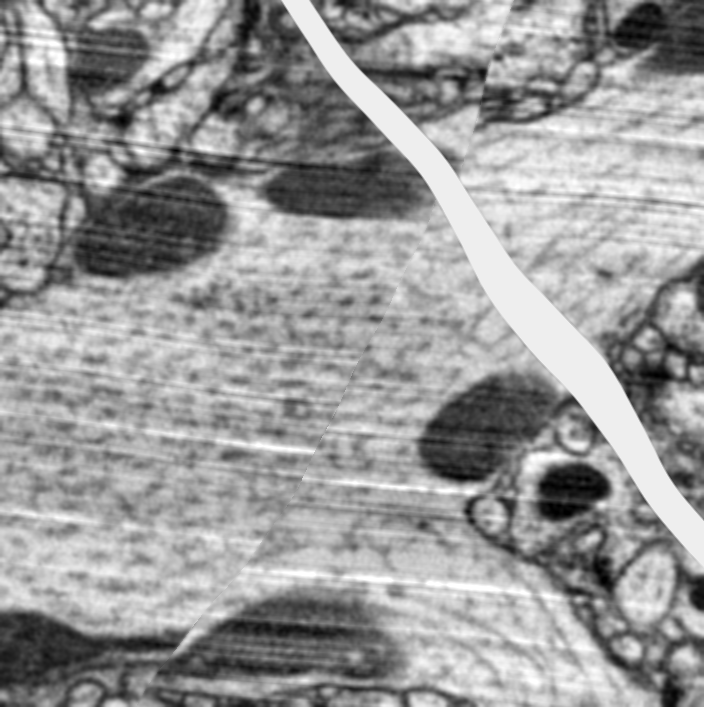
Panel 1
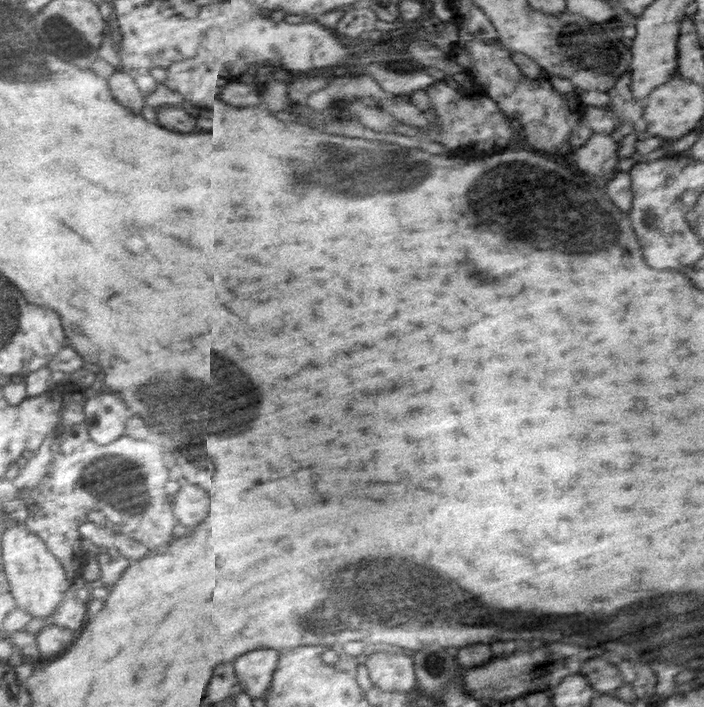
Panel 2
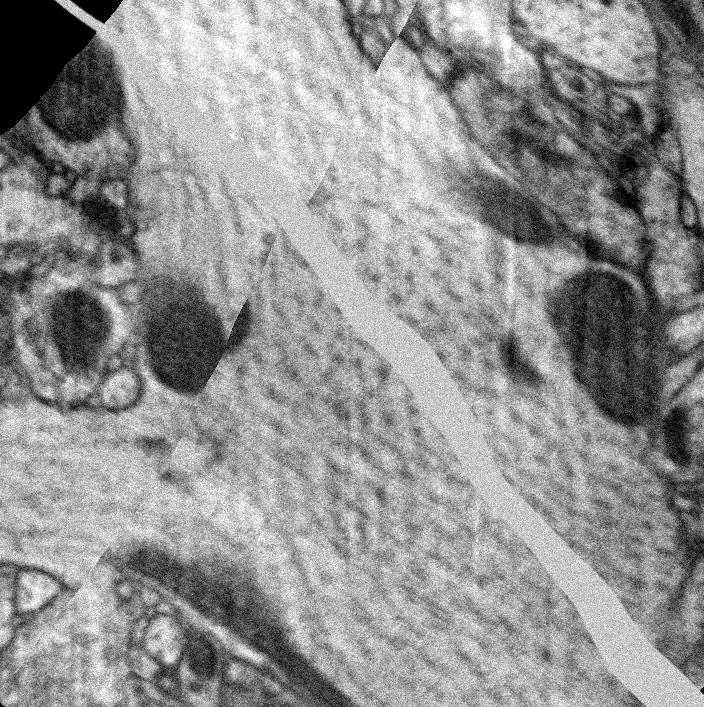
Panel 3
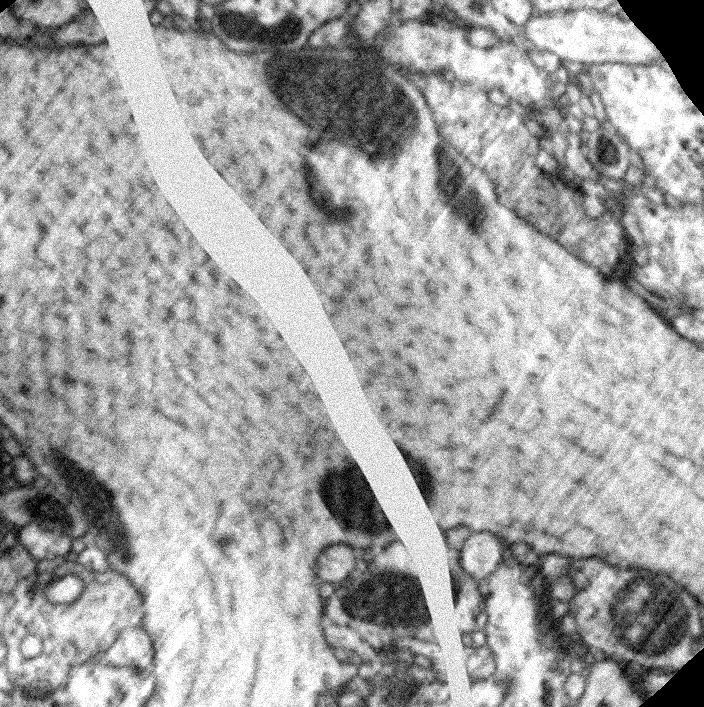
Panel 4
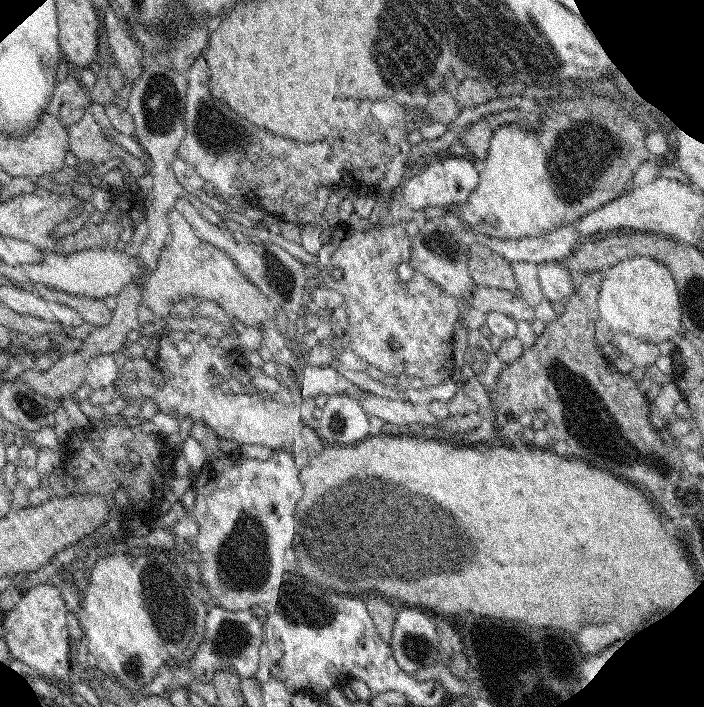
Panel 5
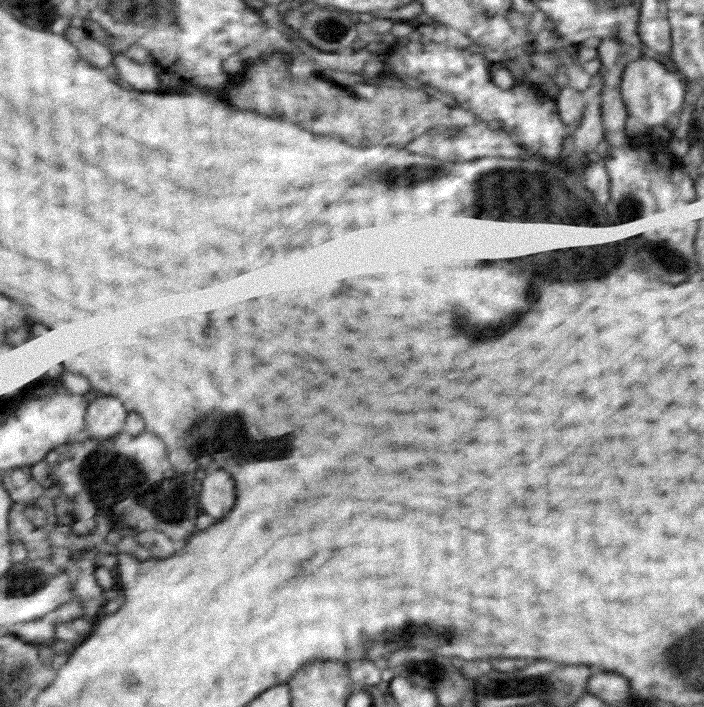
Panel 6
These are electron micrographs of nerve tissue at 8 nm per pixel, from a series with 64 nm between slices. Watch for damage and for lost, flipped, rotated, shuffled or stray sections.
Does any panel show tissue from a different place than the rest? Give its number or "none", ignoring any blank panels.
5

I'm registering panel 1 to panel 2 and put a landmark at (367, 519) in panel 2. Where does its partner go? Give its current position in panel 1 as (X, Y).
(311, 564)

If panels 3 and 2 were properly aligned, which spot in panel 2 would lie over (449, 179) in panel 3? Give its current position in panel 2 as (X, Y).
(319, 180)

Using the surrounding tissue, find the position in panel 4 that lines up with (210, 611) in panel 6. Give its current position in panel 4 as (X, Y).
(255, 638)

